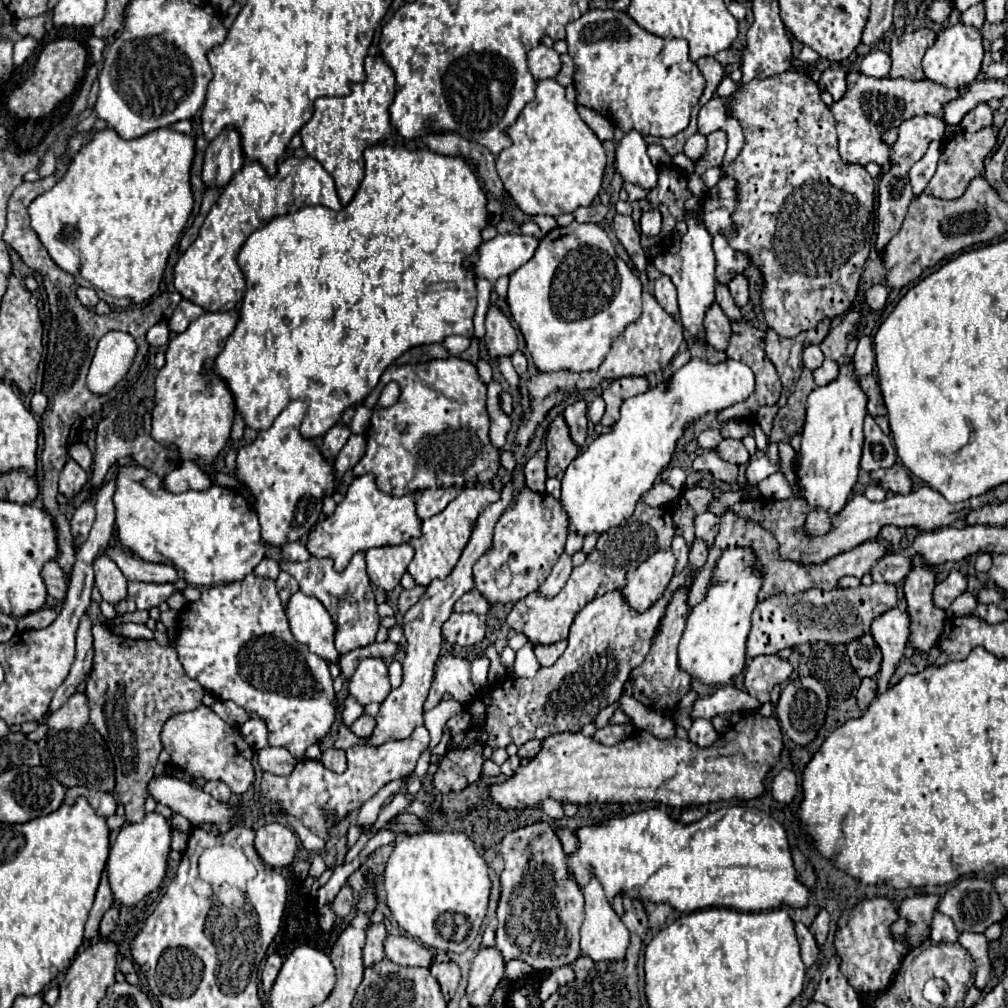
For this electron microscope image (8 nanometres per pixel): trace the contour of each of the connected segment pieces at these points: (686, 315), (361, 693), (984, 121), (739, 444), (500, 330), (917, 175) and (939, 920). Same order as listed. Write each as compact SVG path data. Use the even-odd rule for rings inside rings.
M684 212L684 222L688 224L688 232L682 238L682 248L678 254L674 256L656 256L652 260L652 264L660 270L660 274L666 274L672 284L678 290L678 304L680 304L680 318L686 330L690 330L696 338L704 338L704 330L702 330L702 318L704 312L710 308L710 304L714 302L714 286L716 286L716 278L714 278L714 252L712 252L712 236L708 232L708 228L702 222L702 214L696 212Z
M364 658L350 684L348 684L350 694L360 702L360 704L370 704L370 702L384 702L384 698L390 692L390 682L388 682L388 668L382 658Z
M982 102L982 104L978 104L974 110L970 110L964 116L964 120L960 122L960 126L964 130L968 130L968 132L976 132L976 130L992 124L992 114L994 114L994 110L986 102Z
M726 438L720 442L718 456L732 464L746 464L750 460L748 450L744 448L742 440L734 440L734 438Z
M490 306L486 314L484 348L490 360L498 360L500 356L512 356L518 350L514 328L510 320L496 306Z
M934 140L928 146L926 154L922 156L922 160L912 166L912 170L910 170L910 184L912 184L912 190L914 190L916 196L924 192L924 188L930 182L930 178L934 176L936 166L938 166L938 158L940 158L940 142Z
M934 912L932 918L932 934L930 934L932 942L956 942L958 938L958 930L954 928L952 920L940 912Z

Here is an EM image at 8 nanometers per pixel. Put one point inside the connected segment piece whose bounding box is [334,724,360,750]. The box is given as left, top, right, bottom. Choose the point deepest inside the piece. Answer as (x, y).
(344, 739)

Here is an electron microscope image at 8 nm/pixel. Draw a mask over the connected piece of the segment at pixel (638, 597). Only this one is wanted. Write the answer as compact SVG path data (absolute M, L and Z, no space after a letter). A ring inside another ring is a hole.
M658 550L638 566L634 576L626 576L624 596L638 612L646 610L668 586L676 572L676 556L672 550Z

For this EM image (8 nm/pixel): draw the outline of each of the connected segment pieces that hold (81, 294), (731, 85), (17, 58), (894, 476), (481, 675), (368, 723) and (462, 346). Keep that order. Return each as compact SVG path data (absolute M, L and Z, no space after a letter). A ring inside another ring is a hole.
M78 288L78 300L86 308L94 308L98 304L98 296L96 296L96 292L92 288Z
M724 76L724 80L720 82L716 94L718 94L718 96L732 96L732 94L736 92L736 88L738 88L738 84L736 84L730 76Z
M22 36L16 44L14 44L14 64L20 66L38 46L38 40L32 36Z
M894 464L892 468L884 470L884 478L878 486L882 486L884 490L890 490L894 494L908 494L912 488L912 480L910 480L908 470L902 464L900 466Z
M482 656L482 658L478 658L478 660L472 662L472 668L470 668L470 672L472 672L472 684L474 684L474 688L476 688L478 692L484 690L484 686L486 686L488 666L490 666L490 662L488 662L486 656Z
M362 714L362 716L350 726L350 730L352 730L356 736L360 736L360 738L368 738L368 736L372 734L374 726L376 726L376 720L374 720L372 716L368 716L368 714Z
M452 335L446 338L442 344L444 344L444 348L446 348L452 356L458 356L458 354L462 354L462 352L470 346L471 340L465 336Z

